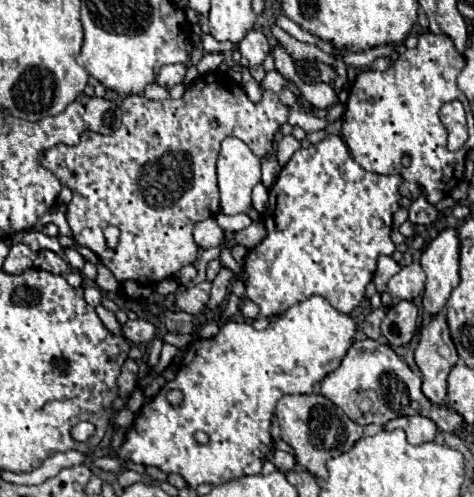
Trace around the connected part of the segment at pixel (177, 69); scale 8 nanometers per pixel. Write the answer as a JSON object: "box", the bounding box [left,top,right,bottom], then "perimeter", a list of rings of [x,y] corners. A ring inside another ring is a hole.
{"box":[156,64,188,90],"perimeter":[[[168,64],[168,66],[162,66],[160,72],[158,72],[156,82],[170,90],[172,86],[176,86],[176,84],[180,84],[184,80],[186,70],[188,70],[186,64]]]}

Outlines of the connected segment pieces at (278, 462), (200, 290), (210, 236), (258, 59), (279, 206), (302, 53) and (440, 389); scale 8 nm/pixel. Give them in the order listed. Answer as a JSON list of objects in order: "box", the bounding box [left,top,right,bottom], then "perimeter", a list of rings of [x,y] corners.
[{"box":[272,450,296,472],"perimeter":[[[276,450],[272,462],[274,462],[274,466],[276,466],[280,472],[288,472],[288,470],[292,470],[292,468],[296,466],[294,456],[288,454],[288,452],[282,452],[282,450]]]},{"box":[176,282,210,314],"perimeter":[[[200,282],[176,294],[176,306],[188,314],[200,314],[210,296],[210,282]]]},{"box":[194,218,224,250],"perimeter":[[[208,218],[208,220],[202,220],[196,224],[194,242],[198,244],[198,248],[206,250],[206,248],[222,244],[222,240],[224,240],[224,230],[216,224],[214,218]]]},{"box":[238,30,270,66],"perimeter":[[[250,30],[238,44],[238,50],[242,54],[240,64],[242,66],[254,66],[254,64],[262,64],[262,60],[268,56],[270,52],[270,44],[268,38],[258,32],[258,30]]]},{"box":[244,136,402,318],"perimeter":[[[328,136],[326,140],[322,140],[320,144],[312,144],[310,148],[302,148],[298,150],[290,160],[288,164],[280,170],[274,186],[268,190],[270,198],[268,198],[268,204],[266,204],[266,210],[262,212],[262,220],[264,220],[264,228],[266,228],[266,236],[264,240],[254,246],[252,250],[248,250],[246,258],[244,258],[244,270],[248,274],[248,280],[246,280],[246,292],[244,296],[252,302],[256,302],[260,306],[260,314],[266,316],[266,318],[272,318],[272,316],[278,316],[282,314],[286,308],[310,298],[310,296],[322,296],[326,298],[338,312],[342,314],[350,314],[362,300],[364,300],[364,288],[366,284],[372,280],[374,272],[376,272],[376,262],[378,262],[378,256],[382,254],[392,254],[394,252],[394,242],[390,238],[390,230],[392,230],[392,214],[398,210],[398,200],[400,200],[400,192],[398,192],[398,186],[402,184],[402,178],[398,174],[394,176],[386,176],[386,174],[374,174],[374,172],[368,172],[364,170],[350,154],[348,146],[344,144],[344,140],[340,136]]]},{"box":[272,26,334,64],"perimeter":[[[274,26],[272,28],[272,34],[274,38],[282,44],[282,48],[290,54],[290,58],[294,62],[300,62],[300,60],[322,60],[324,64],[332,64],[334,58],[330,58],[326,52],[322,52],[320,48],[312,46],[312,44],[304,44],[304,42],[298,42],[296,38],[292,38],[290,34],[286,34],[282,28]]]},{"box":[414,314,458,406],"perimeter":[[[444,314],[432,316],[428,326],[420,330],[420,344],[414,352],[416,364],[422,372],[424,396],[442,406],[446,402],[446,378],[458,362],[456,346],[452,344]]]}]

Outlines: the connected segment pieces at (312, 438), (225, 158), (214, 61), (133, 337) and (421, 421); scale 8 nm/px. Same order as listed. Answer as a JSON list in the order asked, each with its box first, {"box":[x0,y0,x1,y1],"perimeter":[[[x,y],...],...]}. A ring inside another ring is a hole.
[{"box":[276,392,362,480],"perimeter":[[[320,392],[304,396],[282,396],[276,406],[276,418],[282,430],[282,440],[296,450],[298,464],[306,466],[322,480],[328,478],[326,462],[348,452],[362,438],[362,426],[352,422],[336,404],[332,404]]]},{"box":[218,136,260,220],"perimeter":[[[228,136],[220,144],[218,152],[218,188],[220,188],[220,208],[224,214],[248,214],[252,220],[260,220],[260,214],[252,206],[252,188],[260,182],[260,158],[240,140]]]},{"box":[196,54,222,74],"perimeter":[[[210,54],[210,56],[204,56],[204,58],[196,64],[196,68],[198,68],[200,74],[206,74],[206,72],[210,72],[210,70],[216,70],[216,68],[220,66],[220,62],[222,62],[222,54]]]},{"box":[122,318,154,344],"perimeter":[[[136,318],[136,320],[128,320],[124,326],[122,326],[122,334],[128,342],[132,344],[146,344],[154,338],[154,324],[150,324],[148,320],[144,318]]]},{"box":[384,416,436,446],"perimeter":[[[402,416],[402,418],[390,420],[384,426],[384,430],[394,430],[394,428],[402,428],[406,432],[408,442],[414,446],[432,442],[436,436],[436,424],[424,416]]]}]

